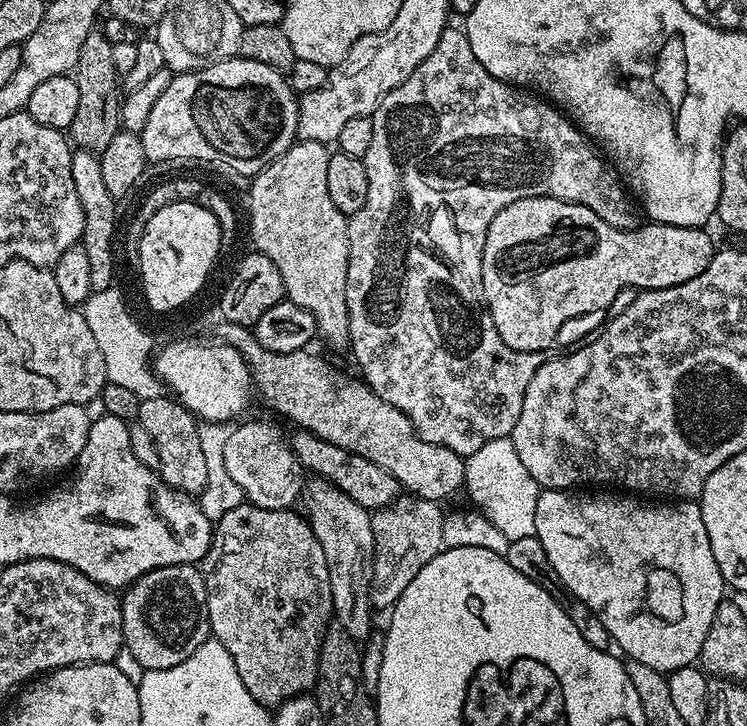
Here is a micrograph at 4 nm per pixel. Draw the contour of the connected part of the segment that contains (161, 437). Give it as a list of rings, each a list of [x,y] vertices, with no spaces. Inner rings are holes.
[[[168,394],[140,400],[138,406],[140,406],[138,423],[146,430],[146,434],[150,434],[150,438],[154,438],[158,446],[160,479],[179,492],[199,494],[204,490],[207,478],[205,455],[202,454],[202,445],[199,441],[200,424],[197,417]]]

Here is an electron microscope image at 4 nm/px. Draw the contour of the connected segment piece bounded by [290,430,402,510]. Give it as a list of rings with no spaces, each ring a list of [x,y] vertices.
[[[296,430],[293,433],[293,436],[290,436],[292,453],[298,458],[301,469],[307,470],[309,473],[312,471],[313,477],[328,480],[334,486],[338,486],[338,490],[342,490],[342,494],[354,498],[354,502],[358,502],[358,506],[363,508],[375,510],[396,503],[402,492],[400,483],[386,470],[382,470],[382,466],[374,466],[374,462],[366,462],[366,458],[342,450],[342,446],[334,446],[330,442],[318,438],[312,432]]]

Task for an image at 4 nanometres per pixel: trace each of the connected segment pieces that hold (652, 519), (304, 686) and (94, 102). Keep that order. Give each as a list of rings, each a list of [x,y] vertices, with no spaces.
[[[550,488],[541,491],[538,506],[534,506],[534,530],[538,542],[546,549],[550,557],[550,566],[558,574],[558,578],[606,626],[611,643],[617,644],[628,660],[642,662],[642,666],[650,666],[662,673],[673,672],[679,668],[695,665],[700,659],[702,642],[706,642],[706,634],[710,631],[710,622],[714,622],[714,610],[726,599],[726,585],[722,574],[718,570],[718,562],[714,562],[714,549],[710,547],[710,534],[706,534],[706,522],[702,522],[702,510],[696,500],[676,500],[675,502],[652,502],[656,504],[643,504],[643,499],[632,494],[616,494],[611,496],[611,491],[600,490],[597,496],[575,496],[572,490]]]
[[[243,502],[236,509],[224,514],[220,520],[215,521],[208,552],[198,564],[200,573],[204,575],[204,585],[208,595],[208,627],[211,635],[218,642],[222,642],[222,646],[226,646],[226,650],[230,650],[230,658],[234,658],[234,666],[242,678],[242,686],[246,686],[246,690],[250,690],[250,698],[254,698],[262,707],[269,710],[275,710],[285,700],[311,693],[315,689],[316,679],[320,677],[318,670],[320,647],[324,641],[324,633],[333,619],[330,570],[326,566],[326,554],[322,554],[322,542],[318,542],[318,538],[312,527],[309,526],[307,519],[299,511],[297,512],[287,508],[266,510]]]
[[[94,30],[90,34],[86,34],[74,69],[74,79],[78,86],[78,110],[74,113],[70,140],[73,145],[83,146],[88,151],[97,154],[106,150],[106,145],[113,140],[114,134],[122,131],[120,127],[122,80],[114,66],[112,46],[103,30]]]

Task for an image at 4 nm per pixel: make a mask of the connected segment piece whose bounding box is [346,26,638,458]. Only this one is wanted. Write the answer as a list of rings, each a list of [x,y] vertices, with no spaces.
[[[459,27],[445,28],[442,38],[438,38],[438,46],[430,50],[430,58],[426,58],[426,62],[422,62],[422,66],[418,66],[418,70],[414,70],[414,74],[410,74],[406,82],[402,82],[402,86],[380,100],[379,106],[372,111],[371,118],[374,122],[374,139],[370,142],[370,150],[366,150],[362,157],[368,179],[366,206],[362,206],[362,210],[358,210],[358,214],[351,216],[348,221],[346,310],[350,318],[350,353],[352,352],[357,366],[360,367],[359,375],[364,383],[374,394],[378,394],[378,398],[382,398],[382,402],[390,402],[390,406],[402,410],[402,414],[410,418],[420,437],[426,442],[446,446],[454,450],[454,454],[467,458],[474,454],[474,450],[482,450],[486,442],[494,442],[503,436],[511,437],[518,422],[518,414],[522,414],[526,386],[530,386],[530,378],[534,378],[546,359],[544,352],[519,352],[506,346],[494,326],[494,318],[490,318],[488,305],[484,303],[482,250],[486,246],[486,234],[490,230],[490,222],[494,222],[494,214],[510,206],[510,202],[518,202],[522,198],[549,196],[586,206],[594,210],[594,214],[602,218],[602,222],[610,222],[610,226],[615,228],[631,230],[637,227],[638,219],[636,220],[636,214],[624,194],[626,190],[620,178],[602,159],[593,141],[586,138],[563,111],[549,101],[494,78],[494,74],[490,74],[490,70],[486,70],[486,66],[482,66],[482,62],[474,58],[474,50],[470,50],[470,42]]]

